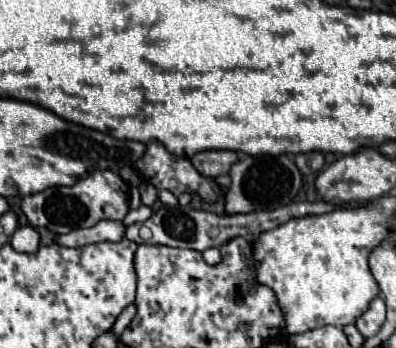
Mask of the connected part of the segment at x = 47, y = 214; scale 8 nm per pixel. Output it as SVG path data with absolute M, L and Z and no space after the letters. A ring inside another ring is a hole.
M93 172L87 178L81 178L73 186L55 186L43 192L25 196L21 200L21 210L35 228L49 228L55 234L69 234L77 228L91 228L101 220L123 220L129 202L127 202L127 184L117 172Z

